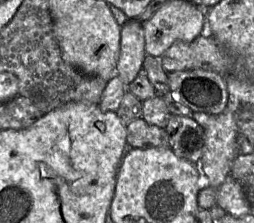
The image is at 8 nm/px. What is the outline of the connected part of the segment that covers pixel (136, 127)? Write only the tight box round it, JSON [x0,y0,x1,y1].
[127,118,169,148]

